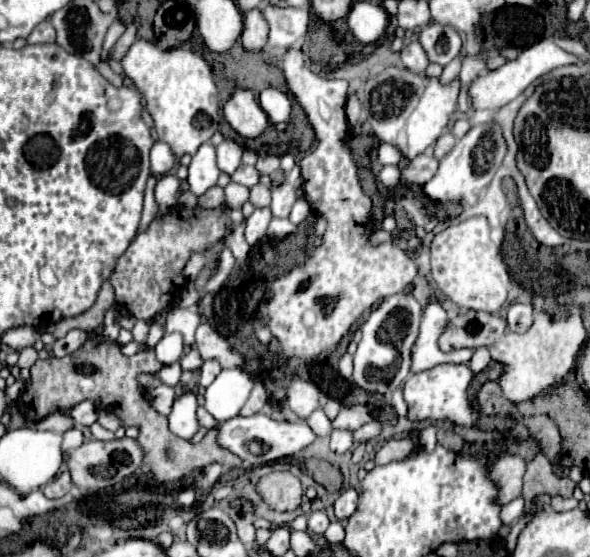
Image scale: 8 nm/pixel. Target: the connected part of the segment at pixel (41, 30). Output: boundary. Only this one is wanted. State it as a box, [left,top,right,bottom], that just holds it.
[27,20,55,44]

